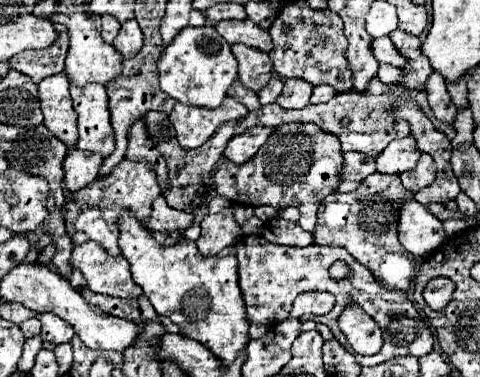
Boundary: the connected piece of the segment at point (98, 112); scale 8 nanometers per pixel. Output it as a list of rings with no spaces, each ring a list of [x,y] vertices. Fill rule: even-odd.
[[[70,85],[70,97],[74,101],[74,111],[78,113],[80,137],[76,141],[76,149],[102,153],[102,157],[108,157],[114,151],[114,131],[110,129],[110,111],[104,85],[86,85],[86,87]]]

